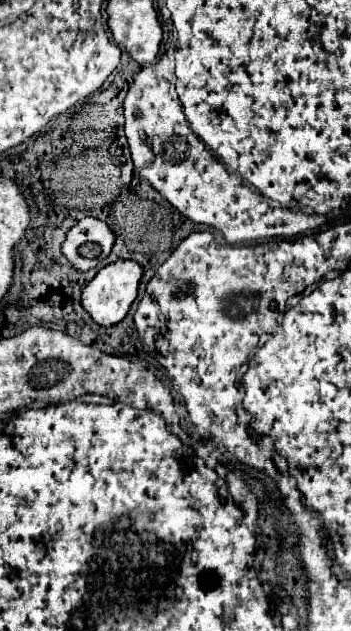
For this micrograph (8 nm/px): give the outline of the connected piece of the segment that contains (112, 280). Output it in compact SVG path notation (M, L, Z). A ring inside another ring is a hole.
M118 260L108 266L104 266L94 280L86 284L82 290L82 306L92 316L92 320L100 326L114 326L118 324L126 312L130 310L130 304L136 300L138 294L138 282L142 278L142 268L132 260Z

